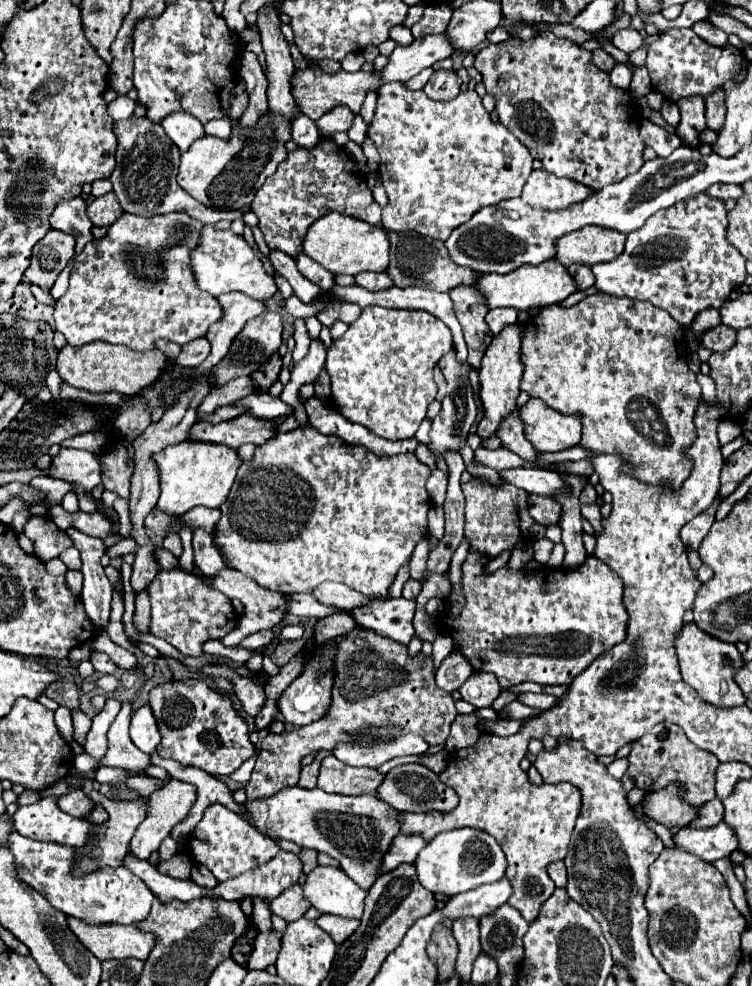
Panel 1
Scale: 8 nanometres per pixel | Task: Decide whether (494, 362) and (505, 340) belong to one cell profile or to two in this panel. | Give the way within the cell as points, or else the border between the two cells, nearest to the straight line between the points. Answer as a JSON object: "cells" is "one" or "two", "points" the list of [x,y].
{"cells":"one","points":[[497,362],[499,351]]}

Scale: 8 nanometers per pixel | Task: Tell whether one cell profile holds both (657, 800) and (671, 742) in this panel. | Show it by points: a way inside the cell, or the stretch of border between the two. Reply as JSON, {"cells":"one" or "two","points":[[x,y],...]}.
{"cells":"two","points":[[647,792],[666,788],[670,783],[679,783],[679,786],[682,786],[683,789],[683,798],[691,806],[698,808]]}

